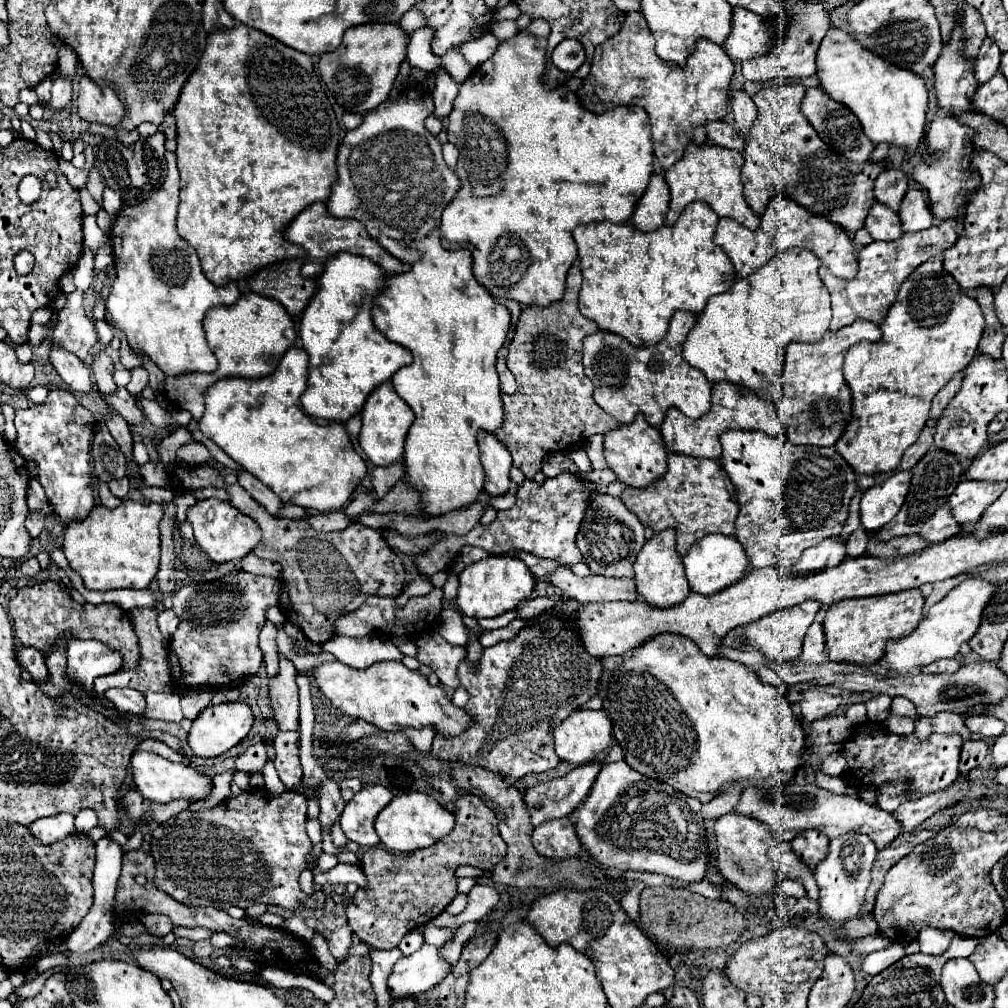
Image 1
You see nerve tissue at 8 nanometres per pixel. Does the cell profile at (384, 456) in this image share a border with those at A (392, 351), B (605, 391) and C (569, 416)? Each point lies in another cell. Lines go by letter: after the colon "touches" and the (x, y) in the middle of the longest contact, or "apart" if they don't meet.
A: touches (371, 392)
B: apart
C: apart

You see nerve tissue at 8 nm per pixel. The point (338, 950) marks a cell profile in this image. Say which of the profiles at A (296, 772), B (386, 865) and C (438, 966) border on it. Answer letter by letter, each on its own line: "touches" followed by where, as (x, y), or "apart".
A: apart
B: touches (350, 929)
C: apart

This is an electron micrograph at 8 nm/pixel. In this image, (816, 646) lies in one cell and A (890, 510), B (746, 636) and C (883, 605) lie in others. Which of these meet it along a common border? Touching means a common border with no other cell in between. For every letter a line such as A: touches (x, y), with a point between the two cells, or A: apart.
A: apart
B: touches (803, 640)
C: touches (824, 642)

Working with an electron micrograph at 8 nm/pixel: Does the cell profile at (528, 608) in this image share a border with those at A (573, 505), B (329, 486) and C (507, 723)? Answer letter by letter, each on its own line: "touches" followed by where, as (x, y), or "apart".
A: apart
B: apart
C: touches (551, 608)

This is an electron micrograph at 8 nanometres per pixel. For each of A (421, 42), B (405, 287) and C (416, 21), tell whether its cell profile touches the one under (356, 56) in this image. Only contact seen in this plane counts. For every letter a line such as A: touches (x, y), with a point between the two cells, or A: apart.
A: touches (406, 47)
B: touches (376, 107)
C: touches (403, 30)

